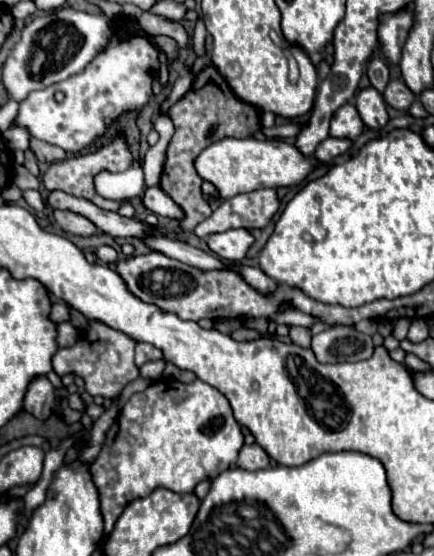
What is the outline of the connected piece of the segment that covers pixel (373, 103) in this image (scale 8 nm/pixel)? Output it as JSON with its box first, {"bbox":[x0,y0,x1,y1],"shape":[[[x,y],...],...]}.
{"bbox":[356,87,388,131],"shape":[[[374,87],[360,91],[360,95],[356,97],[356,109],[366,127],[370,127],[374,131],[380,131],[382,127],[386,127],[386,123],[388,123],[386,103]]]}

